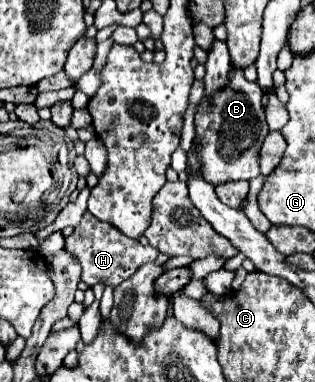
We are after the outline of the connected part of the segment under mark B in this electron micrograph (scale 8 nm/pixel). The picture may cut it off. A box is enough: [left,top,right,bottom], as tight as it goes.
[196,72,268,186]

